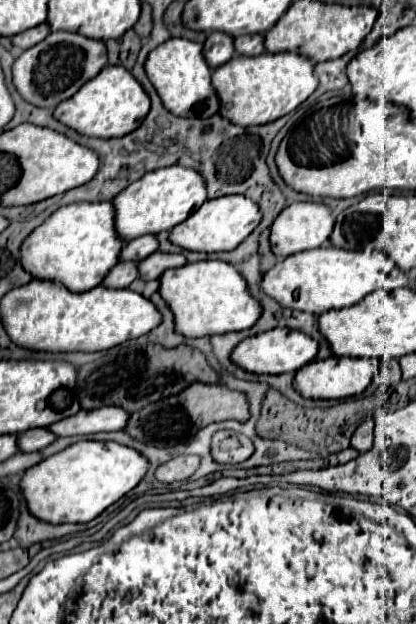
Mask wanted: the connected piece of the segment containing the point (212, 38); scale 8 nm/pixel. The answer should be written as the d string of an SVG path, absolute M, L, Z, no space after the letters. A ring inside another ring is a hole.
M210 32L204 40L204 52L206 64L210 64L210 68L218 68L234 56L234 40L222 32Z

